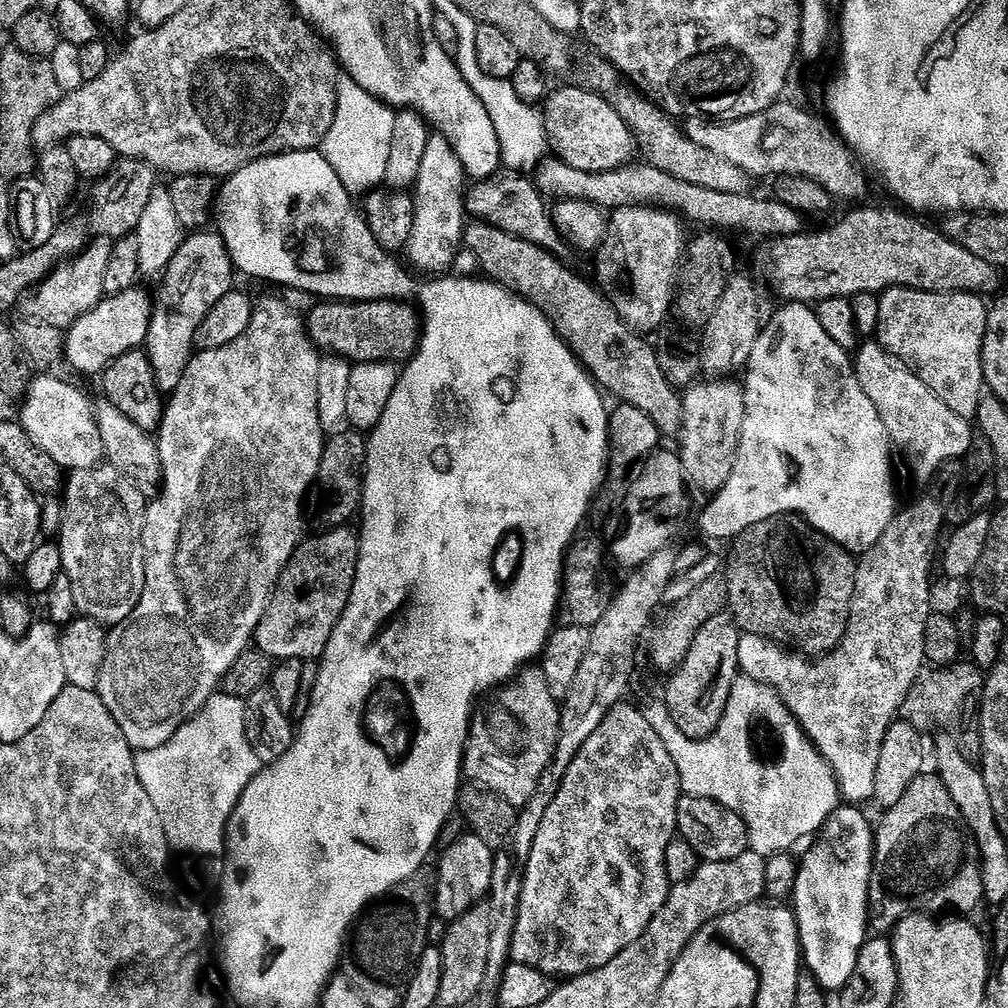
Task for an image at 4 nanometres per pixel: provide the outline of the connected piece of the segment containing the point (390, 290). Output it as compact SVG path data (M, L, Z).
M302 152L266 156L238 170L219 185L214 220L220 223L218 231L226 242L235 271L332 302L397 299L401 295L400 264L396 261L399 259L378 246L361 209L352 205L353 193L348 192L340 180L320 176L315 162L304 159L308 158Z

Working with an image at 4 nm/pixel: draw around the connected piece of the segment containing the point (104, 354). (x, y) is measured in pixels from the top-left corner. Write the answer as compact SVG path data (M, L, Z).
M142 288L105 297L94 311L86 313L67 329L65 361L82 374L101 375L122 354L137 351L148 338L154 302Z

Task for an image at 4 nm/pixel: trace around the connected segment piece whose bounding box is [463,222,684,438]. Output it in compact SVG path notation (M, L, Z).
M483 222L465 227L463 247L474 254L479 271L487 279L493 284L499 284L501 288L505 288L507 292L520 297L521 300L527 301L549 320L552 329L560 335L564 345L583 364L585 372L609 397L617 396L615 399L619 403L638 406L638 410L650 414L654 426L658 426L661 437L676 438L681 435L684 427L684 401L681 393L666 382L666 377L658 366L655 347L652 344L648 345L643 335L637 334L624 323L615 305L606 296L603 297L594 285L587 284L580 276L575 276L560 261L559 255L547 252L536 244L506 234Z

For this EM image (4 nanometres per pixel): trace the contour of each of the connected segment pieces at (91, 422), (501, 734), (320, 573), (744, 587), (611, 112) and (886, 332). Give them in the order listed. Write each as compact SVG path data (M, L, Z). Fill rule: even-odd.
M40 374L29 384L24 413L18 416L24 432L62 470L86 470L95 468L105 459L102 437L96 409L72 384L59 380L56 374Z
M540 666L525 667L515 677L514 682L503 685L495 696L492 712L477 711L473 715L468 742L464 745L462 772L471 783L478 784L481 788L489 788L520 810L523 809L523 804L531 805L536 791L540 788L540 780L552 764L552 755L556 753L556 743L560 737L561 705L550 690L543 667Z
M351 527L333 528L303 541L282 570L266 614L258 622L254 644L273 661L319 661L350 602L360 557L360 538Z
M795 513L774 515L768 519L763 519L762 522L755 523L754 526L748 527L742 535L737 537L733 547L735 548L732 552L730 562L728 564L727 561L726 564L728 610L733 619L733 623L741 633L752 633L758 634L759 636L775 638L779 643L791 646L793 649L799 650L804 654L827 654L831 652L832 649L839 646L848 629L848 623L850 622L850 610L852 609L854 586L856 585L856 565L858 560L853 553L849 552L847 548L843 548L838 542L834 542L829 536L822 535L817 528L812 527L807 520Z
M579 86L567 87L557 92L556 89L549 91L542 104L551 155L566 162L566 166L574 166L574 170L605 172L625 167L633 159L637 146L618 110L614 110L612 102L605 100L599 92L590 92Z
M888 288L880 296L878 342L912 373L958 418L975 421L978 402L986 395L982 346L989 305L970 292L923 292Z

